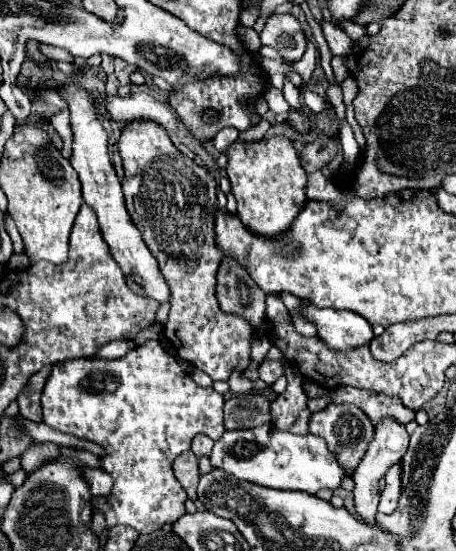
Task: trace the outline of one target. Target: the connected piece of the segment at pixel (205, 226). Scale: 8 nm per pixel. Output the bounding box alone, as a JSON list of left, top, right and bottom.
[117,119,253,381]

